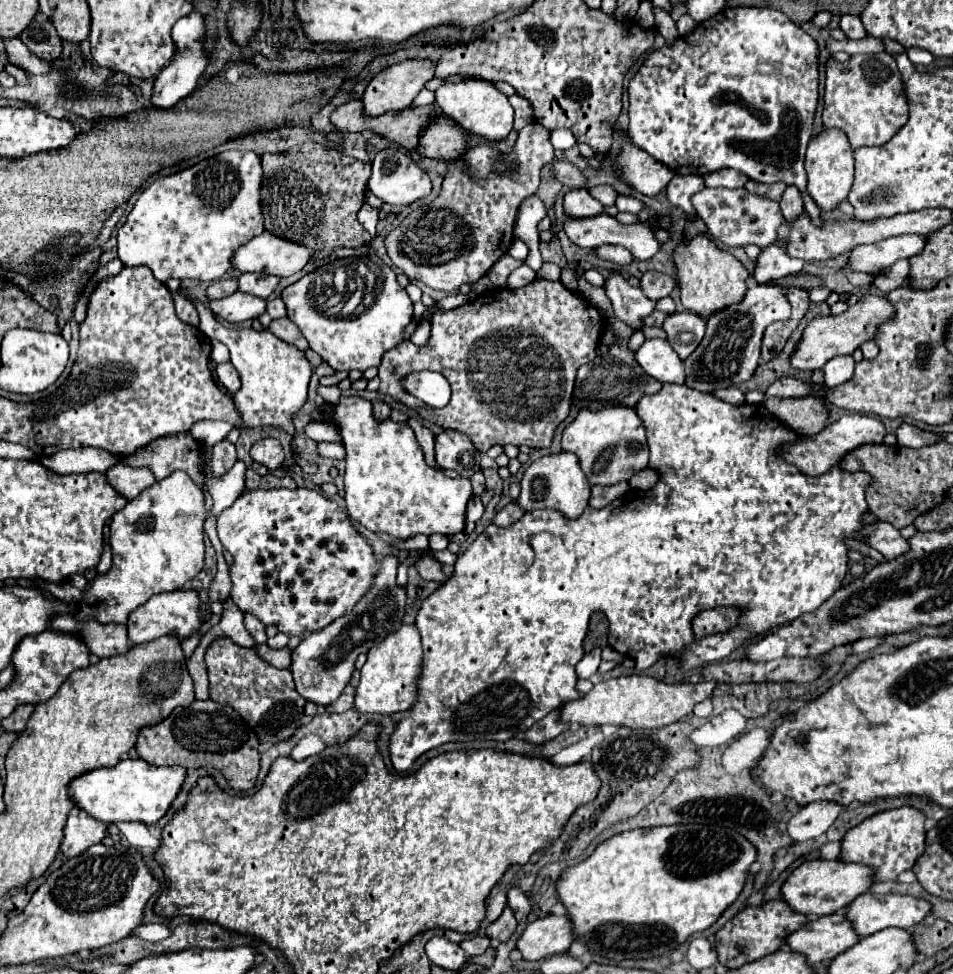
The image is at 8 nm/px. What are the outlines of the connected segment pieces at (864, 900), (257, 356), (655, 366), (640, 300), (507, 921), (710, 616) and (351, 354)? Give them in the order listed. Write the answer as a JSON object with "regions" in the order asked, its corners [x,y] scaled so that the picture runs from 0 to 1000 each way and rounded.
{"regions":[[[[908,916],[889,930],[889,940],[901,961],[912,961],[929,953],[956,953],[977,936],[969,922],[950,918],[914,918]]],[[[188,298],[188,302],[205,312],[209,320],[209,339],[217,347],[234,351],[242,361],[242,374],[247,376],[253,388],[253,400],[244,405],[244,413],[257,439],[295,437],[301,446],[310,448],[305,431],[322,411],[322,396],[328,384],[328,378],[320,368],[320,363],[314,357],[307,357],[301,351],[293,349],[282,339],[270,341],[265,337],[251,337],[251,339],[236,337],[221,322],[221,318],[213,310],[209,310],[203,302],[198,302],[196,298]]],[[[677,349],[666,368],[679,386],[696,394],[719,394],[719,376],[700,349]]],[[[641,279],[635,290],[635,300],[643,312],[645,324],[664,339],[671,339],[673,326],[687,318],[687,308],[679,306],[673,296],[664,296],[652,281]]],[[[532,930],[530,936],[524,940],[524,945],[519,945],[517,949],[511,951],[509,959],[513,961],[513,965],[524,965],[524,967],[532,967],[536,963],[536,959],[540,957],[540,940],[538,940],[538,934]]],[[[748,624],[744,628],[738,628],[727,637],[731,653],[740,653],[746,649],[763,649],[773,639],[773,626],[771,624]]],[[[383,261],[381,283],[375,283],[373,300],[354,322],[333,312],[333,306],[328,304],[331,281],[333,279],[326,279],[297,298],[295,306],[301,312],[303,329],[316,337],[318,345],[324,349],[326,359],[339,366],[339,370],[354,382],[398,376],[402,361],[425,349],[425,337],[433,326],[433,310],[427,298],[419,294],[410,273],[404,273],[393,261]]]]}

